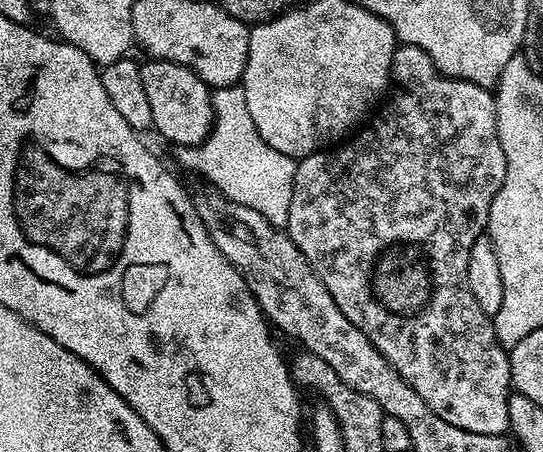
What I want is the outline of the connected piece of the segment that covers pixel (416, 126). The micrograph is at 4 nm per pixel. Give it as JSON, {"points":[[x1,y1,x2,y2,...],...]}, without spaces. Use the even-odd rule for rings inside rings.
{"points":[[400,43,396,48,392,62,392,83,400,86,400,92,396,96,393,94,375,112,376,120,374,115,371,122,359,128,355,137,331,149,305,155,297,162,286,230,322,281,322,285,326,285,330,297,334,297,334,305,338,305,338,309,342,309,342,313,346,313,346,317,350,317,350,321,354,321,354,325,358,325,358,329,366,333,366,337,380,350,382,357,386,357,386,361,390,361,390,365,398,369,410,389,414,389,414,393,418,393,418,397,426,401,431,411,438,413,442,421,450,421,450,425,458,425,458,429,466,429,470,433,504,435,509,430,508,396,512,387,509,352,498,341,491,318,482,313,482,309,478,309,478,301,474,301,474,293,470,293,470,285,466,281,470,249,474,249,474,241,485,234,490,205,498,189,502,189,502,181,506,181,506,153,502,153,502,145,498,141,496,96,487,87,443,75,425,51,409,43]]}

